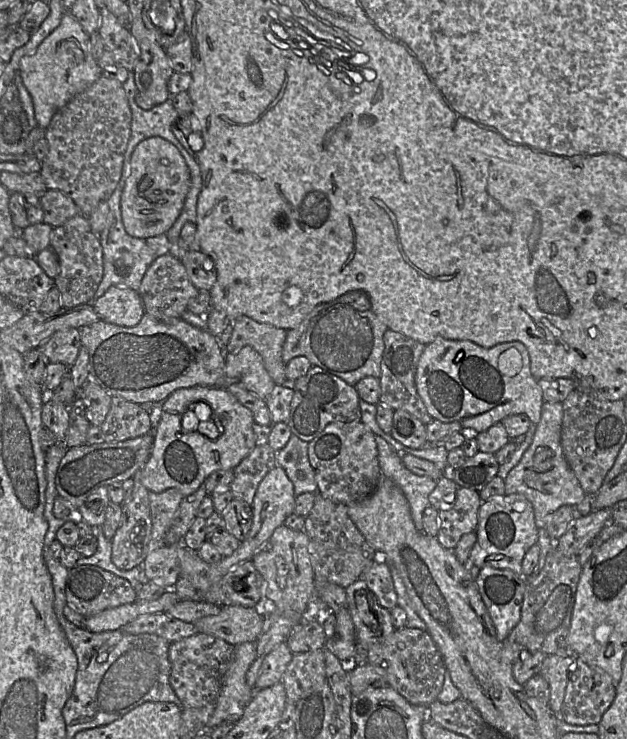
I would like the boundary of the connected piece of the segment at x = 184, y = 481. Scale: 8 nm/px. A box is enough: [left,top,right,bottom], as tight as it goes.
[141,386,256,497]

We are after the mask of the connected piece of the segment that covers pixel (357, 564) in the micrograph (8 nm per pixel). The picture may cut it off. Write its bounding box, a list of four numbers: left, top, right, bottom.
[304,493,379,597]

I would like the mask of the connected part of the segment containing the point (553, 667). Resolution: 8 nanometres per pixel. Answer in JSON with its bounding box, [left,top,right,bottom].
[539,655,574,714]

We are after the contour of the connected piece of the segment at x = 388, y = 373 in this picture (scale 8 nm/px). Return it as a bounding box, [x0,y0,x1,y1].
[379,329,433,425]

